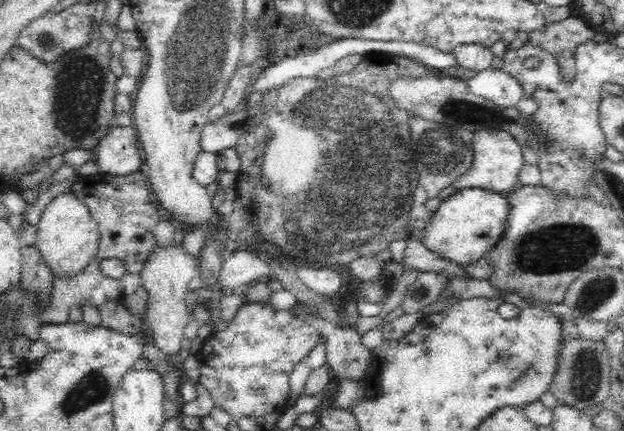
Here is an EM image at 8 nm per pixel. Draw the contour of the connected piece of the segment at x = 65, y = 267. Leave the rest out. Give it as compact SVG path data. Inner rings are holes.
M71 191L55 196L35 224L37 232L34 246L41 252L43 259L57 277L77 275L95 257L99 243L97 222L85 203L82 203Z

